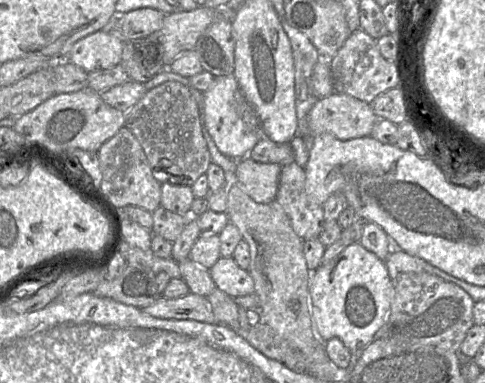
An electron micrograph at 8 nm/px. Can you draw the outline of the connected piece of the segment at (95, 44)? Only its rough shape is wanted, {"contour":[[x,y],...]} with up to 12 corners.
{"contour":[[110,30],[77,41],[67,59],[88,73],[120,64],[125,43]]}

